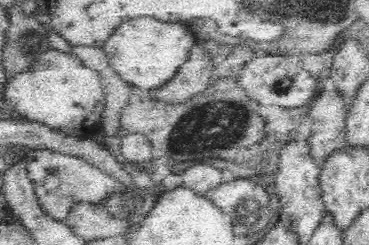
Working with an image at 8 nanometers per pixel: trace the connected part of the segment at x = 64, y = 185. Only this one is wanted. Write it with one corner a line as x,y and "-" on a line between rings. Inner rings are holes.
34,148
25,155
25,164
26,176
32,182
40,206
56,220
64,221
70,207
76,203
100,204
105,197
108,197
108,193
116,189
124,190
122,183
72,154
64,154
48,148

